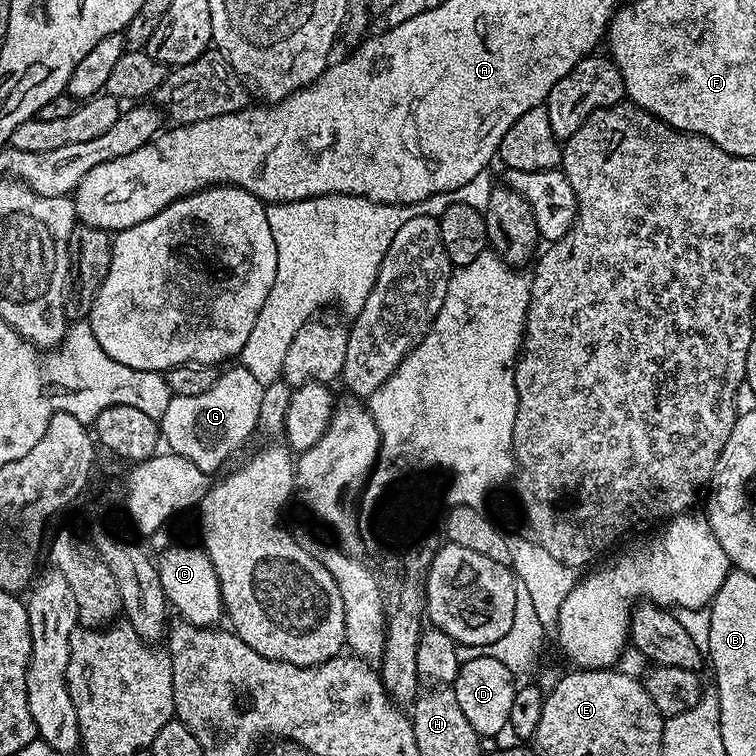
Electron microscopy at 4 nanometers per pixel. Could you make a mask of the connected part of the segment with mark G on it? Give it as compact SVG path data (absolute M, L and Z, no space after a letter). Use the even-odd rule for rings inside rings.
M233 366L229 372L221 371L217 375L214 386L210 386L210 390L206 390L206 394L190 394L189 396L173 396L170 406L166 406L166 414L162 414L162 418L158 421L160 425L160 435L162 437L163 443L167 445L171 451L176 452L178 455L182 455L183 458L188 458L194 465L198 466L199 470L209 473L215 473L215 468L220 468L228 460L228 455L231 454L235 448L240 447L244 439L251 434L252 431L257 431L260 422L260 411L262 410L262 394L264 393L265 385L259 384L257 380L250 375L250 370L239 366Z

